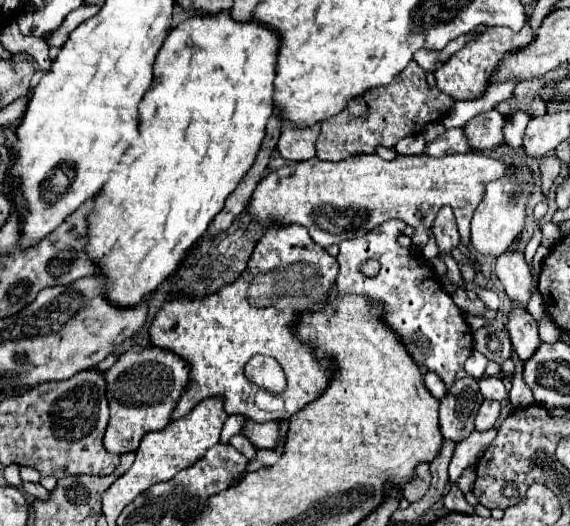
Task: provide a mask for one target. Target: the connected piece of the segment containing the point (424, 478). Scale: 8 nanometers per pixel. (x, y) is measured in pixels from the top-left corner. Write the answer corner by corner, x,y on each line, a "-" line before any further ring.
421,464
419,466
419,474
413,482
409,482
405,488
403,488
403,498
409,500
409,502
417,502
425,496
425,492
429,490
429,484
431,484
431,472
429,472
429,466
427,464

